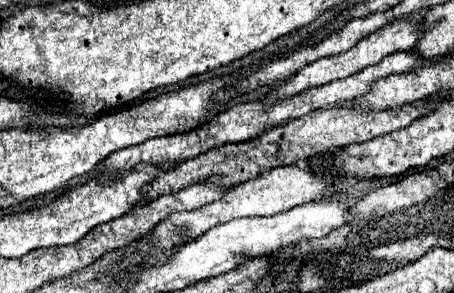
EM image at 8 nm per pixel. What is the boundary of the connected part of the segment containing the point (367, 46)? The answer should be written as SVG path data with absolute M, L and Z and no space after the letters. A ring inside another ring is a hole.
M395 20L393 24L387 24L383 26L381 30L365 36L363 40L359 40L351 50L343 52L343 54L337 54L337 56L327 56L327 58L319 58L315 60L313 64L307 64L305 68L301 68L295 76L291 76L287 82L283 82L281 86L275 86L273 90L267 92L267 100L271 102L277 102L277 100L285 100L285 98L291 98L307 88L313 88L313 86L323 86L331 80L339 80L339 78L347 78L367 66L373 66L377 62L381 62L385 56L389 54L395 54L395 52L407 52L415 46L415 40L419 40L419 32L421 28L417 26L417 22L405 22L405 20Z

